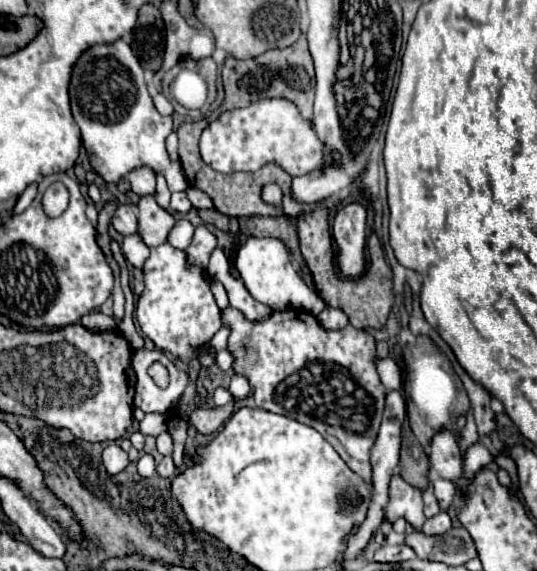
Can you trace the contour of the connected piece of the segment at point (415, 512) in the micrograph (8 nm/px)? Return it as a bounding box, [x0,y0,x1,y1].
[386,475,426,529]

